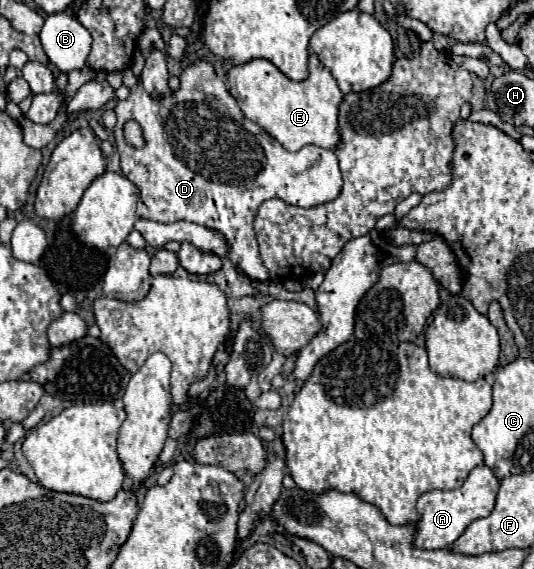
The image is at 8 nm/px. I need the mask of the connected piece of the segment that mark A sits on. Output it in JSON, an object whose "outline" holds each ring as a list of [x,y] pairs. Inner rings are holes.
{"outline":[[[478,465],[472,469],[468,479],[462,487],[452,491],[428,491],[418,499],[418,513],[422,519],[416,523],[416,539],[414,545],[420,549],[446,549],[450,547],[472,521],[488,517],[496,505],[496,495],[500,489],[500,479],[494,475],[494,471],[486,465]]]}

